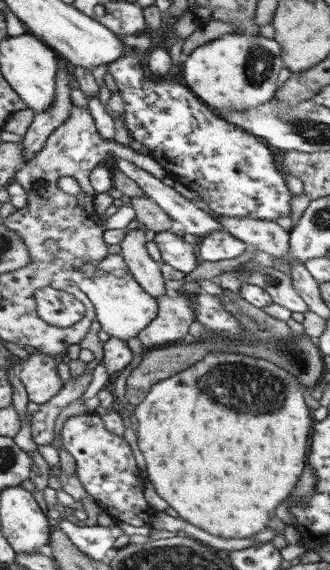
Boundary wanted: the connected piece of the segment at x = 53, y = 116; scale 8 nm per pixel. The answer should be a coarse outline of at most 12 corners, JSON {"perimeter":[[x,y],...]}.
{"perimeter":[[61,58],[52,108],[38,113],[22,139],[27,162],[73,109],[73,66]]}

